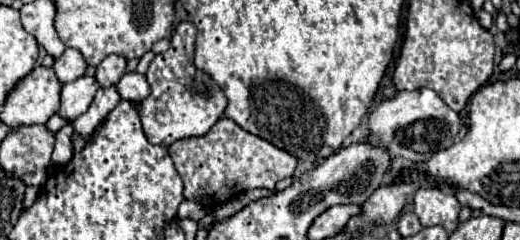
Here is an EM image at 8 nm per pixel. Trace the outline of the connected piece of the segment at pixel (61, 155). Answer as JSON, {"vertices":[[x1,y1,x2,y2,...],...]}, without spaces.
{"vertices":[[68,120,66,126,62,126,56,132,56,142,54,142,54,152,52,152,52,162,56,166,64,166,64,164,68,164,72,160,72,154,74,154,72,136,74,136,74,126]]}

